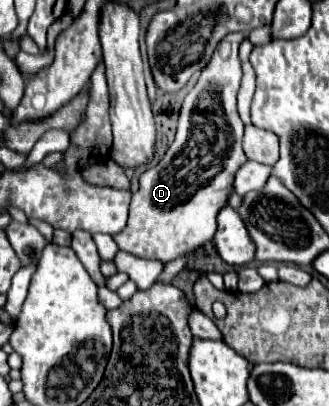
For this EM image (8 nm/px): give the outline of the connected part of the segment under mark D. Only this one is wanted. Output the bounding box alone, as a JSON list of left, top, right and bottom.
[114,31,248,263]

